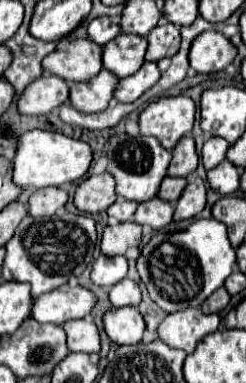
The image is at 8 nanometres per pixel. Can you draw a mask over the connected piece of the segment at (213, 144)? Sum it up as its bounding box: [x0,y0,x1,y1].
[202,136,228,170]

